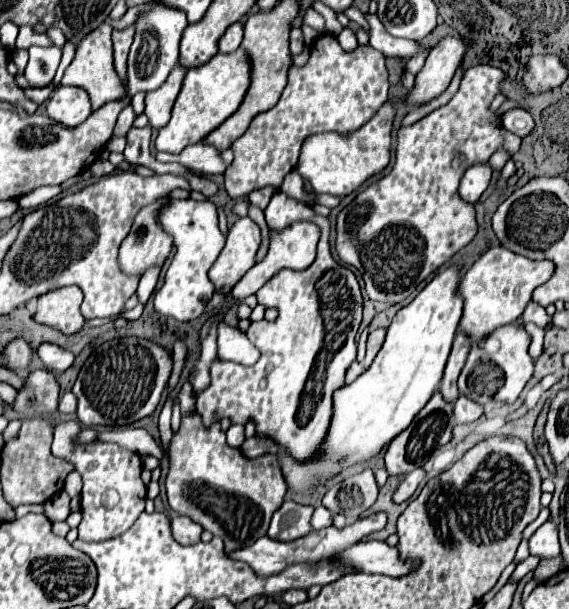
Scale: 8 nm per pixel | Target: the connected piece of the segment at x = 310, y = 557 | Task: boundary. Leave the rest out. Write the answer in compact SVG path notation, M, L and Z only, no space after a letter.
M378 511L378 513L372 513L370 517L356 519L354 523L350 523L350 525L346 525L342 529L330 525L330 527L320 529L320 531L310 531L308 535L304 535L300 539L294 539L294 541L288 541L288 543L270 539L270 537L260 537L256 543L252 543L252 545L248 545L244 549L238 549L236 553L230 553L230 557L248 563L260 577L270 577L270 575L276 575L276 573L284 571L288 565L300 565L300 563L314 565L314 563L318 563L318 561L322 561L326 557L334 557L340 551L352 547L358 541L362 541L370 533L384 529L386 523L388 523L388 515L384 511Z

